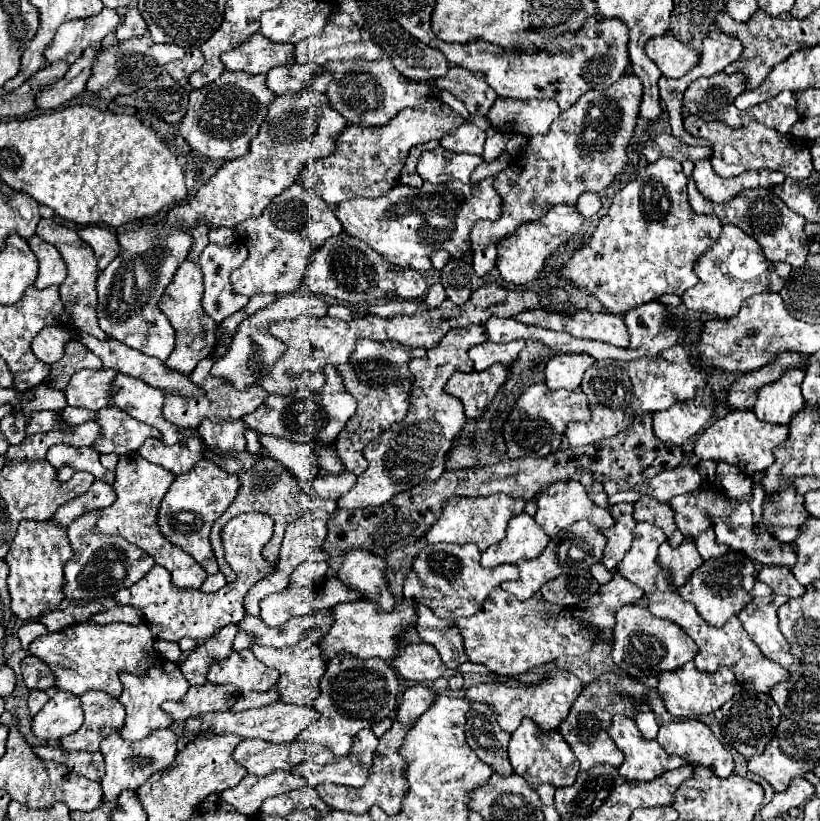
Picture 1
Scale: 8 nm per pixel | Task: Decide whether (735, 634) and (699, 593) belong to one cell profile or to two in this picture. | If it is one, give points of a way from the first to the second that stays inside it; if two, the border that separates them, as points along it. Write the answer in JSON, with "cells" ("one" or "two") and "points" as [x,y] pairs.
{"cells":"two","points":[[678,592],[684,600],[691,602],[696,607],[698,614],[710,626],[722,627],[730,618],[738,617]]}

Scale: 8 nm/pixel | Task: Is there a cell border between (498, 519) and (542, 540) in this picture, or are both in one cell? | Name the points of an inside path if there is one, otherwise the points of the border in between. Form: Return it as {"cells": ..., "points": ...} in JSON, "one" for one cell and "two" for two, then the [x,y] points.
{"cells":"two","points":[[481,553],[490,548],[490,546],[496,545],[500,540],[503,540],[510,520],[514,516],[525,512]]}

